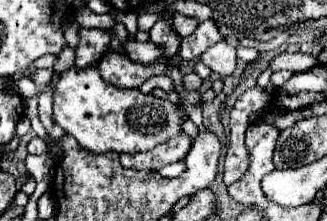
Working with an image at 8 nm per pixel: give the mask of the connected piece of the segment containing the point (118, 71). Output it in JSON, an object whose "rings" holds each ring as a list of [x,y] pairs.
{"rings":[[[107,51],[103,59],[97,63],[97,69],[101,71],[103,79],[117,87],[139,87],[147,79],[165,75],[169,69],[169,61],[153,61],[151,65],[135,63],[123,53]]]}

